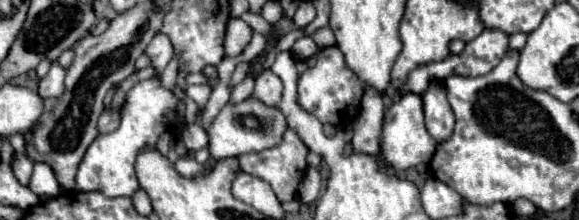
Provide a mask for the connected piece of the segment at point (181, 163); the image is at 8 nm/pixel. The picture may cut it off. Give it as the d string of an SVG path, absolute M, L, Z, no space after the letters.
M180 157L176 161L175 167L183 177L196 177L196 175L200 175L204 171L204 167L200 163L196 163L194 159L190 159L190 157Z

